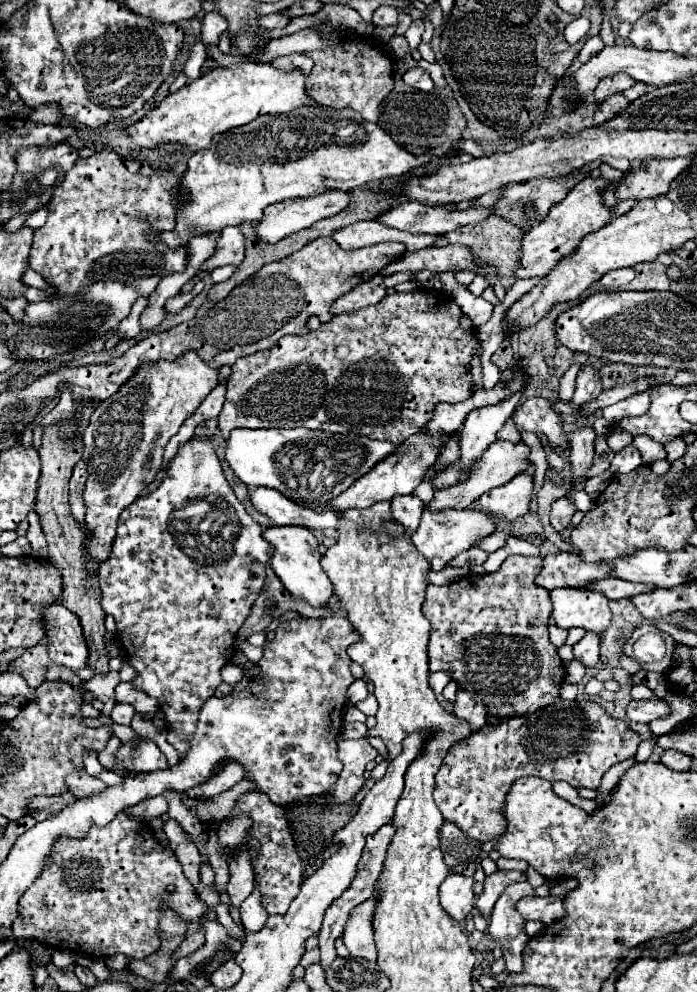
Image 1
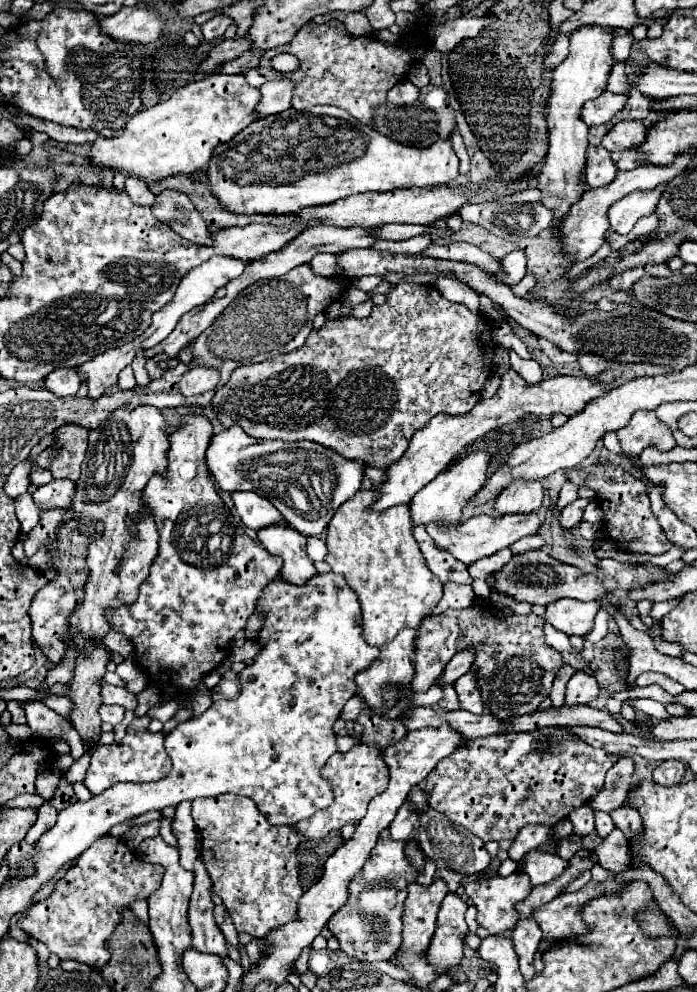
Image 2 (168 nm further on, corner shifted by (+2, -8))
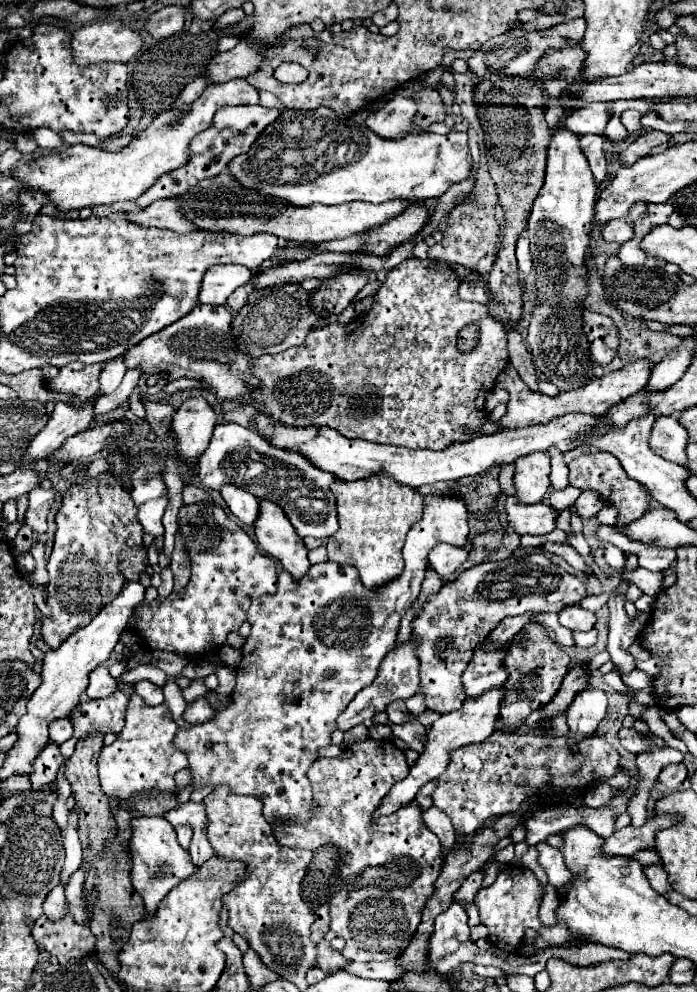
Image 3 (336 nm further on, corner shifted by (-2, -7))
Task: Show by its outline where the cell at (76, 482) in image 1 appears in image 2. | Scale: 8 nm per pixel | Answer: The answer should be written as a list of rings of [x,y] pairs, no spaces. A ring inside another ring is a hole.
[[[52,480],[50,484],[38,487],[32,497],[42,511],[53,508],[70,509],[75,488],[76,484],[72,480]]]

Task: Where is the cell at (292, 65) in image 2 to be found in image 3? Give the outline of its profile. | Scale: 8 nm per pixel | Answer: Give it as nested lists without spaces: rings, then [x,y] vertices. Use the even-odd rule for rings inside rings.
[[[282,63],[274,71],[274,79],[280,83],[302,83],[308,77],[308,71],[296,63]]]

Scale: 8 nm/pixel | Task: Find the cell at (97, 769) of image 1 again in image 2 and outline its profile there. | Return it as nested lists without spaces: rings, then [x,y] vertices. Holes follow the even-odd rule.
[[[26,700],[22,702],[22,708],[26,712],[26,720],[32,728],[32,736],[36,738],[62,738],[72,748],[72,758],[80,760],[80,756],[86,752],[84,742],[80,740],[80,734],[72,728],[68,718],[62,718],[54,710],[50,710],[44,702],[38,700]]]

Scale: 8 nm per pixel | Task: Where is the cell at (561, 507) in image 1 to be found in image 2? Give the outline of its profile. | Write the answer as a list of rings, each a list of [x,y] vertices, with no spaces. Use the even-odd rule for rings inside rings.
[[[578,498],[578,500],[574,500],[572,504],[568,504],[568,506],[560,512],[560,526],[562,526],[564,530],[570,530],[570,528],[578,526],[578,524],[582,522],[582,512],[584,512],[584,508],[588,506],[588,502],[590,502],[590,500]]]

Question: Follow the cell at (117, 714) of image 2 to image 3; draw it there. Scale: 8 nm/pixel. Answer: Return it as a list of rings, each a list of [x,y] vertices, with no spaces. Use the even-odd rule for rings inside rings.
[[[116,689],[114,695],[104,699],[88,699],[86,703],[78,703],[78,707],[70,715],[74,723],[74,735],[60,745],[62,755],[72,757],[76,743],[88,735],[120,733],[124,727],[126,703],[128,695],[120,689]]]

